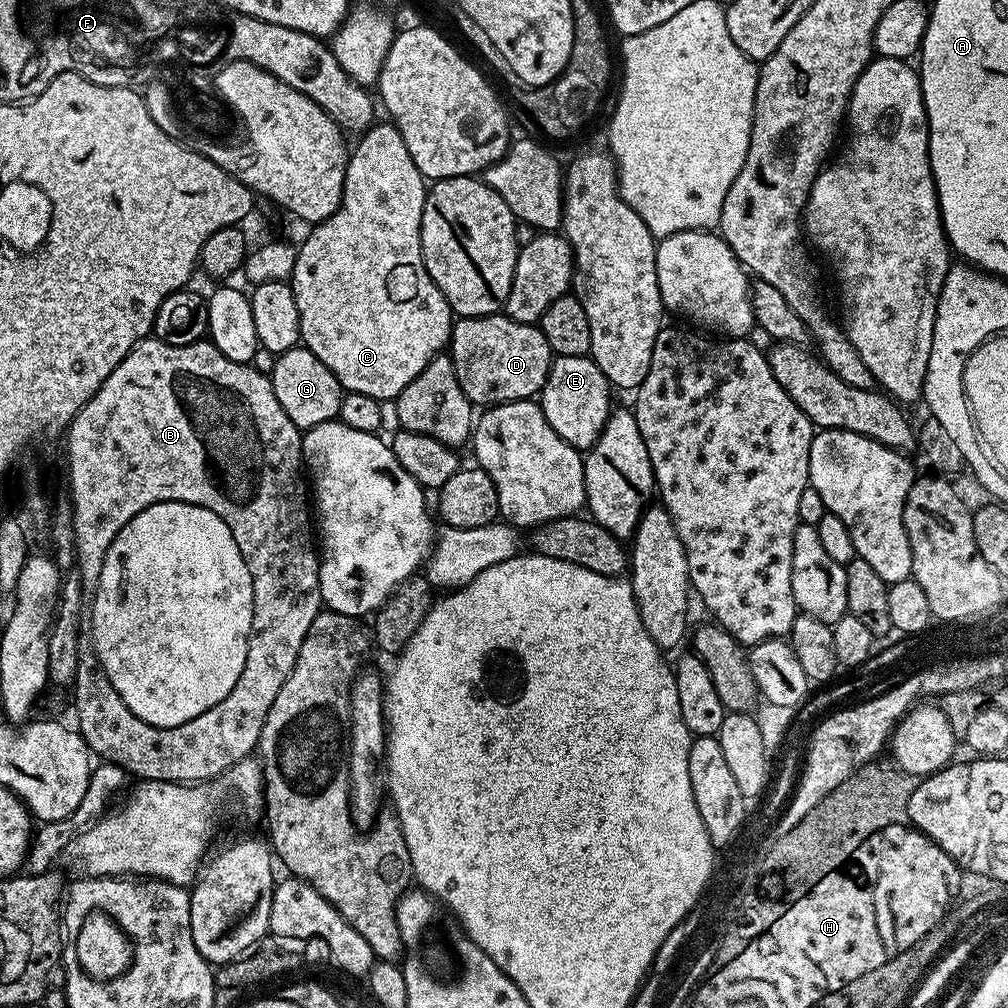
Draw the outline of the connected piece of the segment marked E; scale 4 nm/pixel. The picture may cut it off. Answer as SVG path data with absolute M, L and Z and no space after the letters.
M591 355L556 356L552 361L544 387L538 393L538 403L546 414L546 422L567 444L578 450L587 450L608 424L608 415L614 407L614 389L606 374L596 365Z

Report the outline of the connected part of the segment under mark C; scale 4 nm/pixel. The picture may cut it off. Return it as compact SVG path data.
M376 122L360 137L361 140L354 144L348 153L348 165L346 166L346 178L342 190L342 202L330 218L326 218L321 224L315 225L312 232L301 243L296 250L296 261L294 262L294 274L290 281L294 302L298 302L298 318L300 319L300 339L303 347L310 349L314 355L338 378L341 388L345 392L357 392L358 394L370 394L370 398L381 402L395 401L422 370L434 359L441 355L449 347L452 339L452 326L454 313L448 305L448 299L438 290L436 283L430 278L430 274L424 265L424 255L420 245L420 227L422 226L422 210L424 209L424 198L426 195L426 178L414 166L414 158L410 158L410 150L406 150L406 142L402 142L402 134L391 122Z

